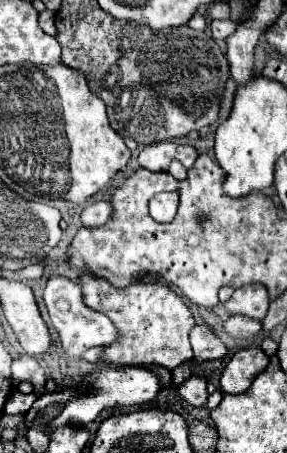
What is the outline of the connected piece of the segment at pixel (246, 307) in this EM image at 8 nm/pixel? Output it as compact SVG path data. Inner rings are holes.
M248 284L238 288L232 298L224 304L230 314L246 314L250 318L262 320L268 312L268 290L262 284Z

